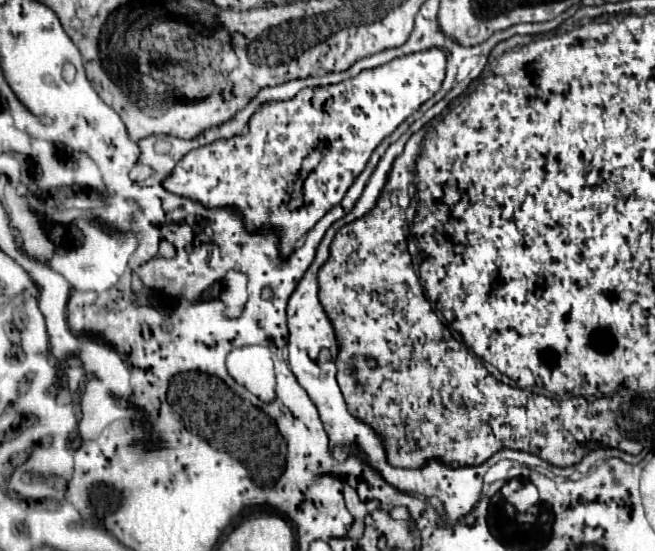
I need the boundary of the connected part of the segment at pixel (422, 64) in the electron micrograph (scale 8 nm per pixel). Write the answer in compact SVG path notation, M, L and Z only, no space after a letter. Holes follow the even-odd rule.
M430 49L328 85L330 99L322 109L312 105L314 89L304 89L290 101L268 103L254 113L246 135L190 151L174 167L164 187L176 195L196 199L206 207L236 207L248 231L266 225L280 229L280 251L288 255L296 247L296 241L344 199L354 177L364 171L382 139L440 89L444 67L446 53L442 49ZM320 143L326 143L322 149L324 157L304 181L304 207L290 211L286 203L292 183L298 179L304 157Z

